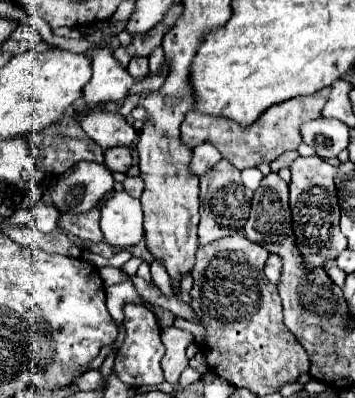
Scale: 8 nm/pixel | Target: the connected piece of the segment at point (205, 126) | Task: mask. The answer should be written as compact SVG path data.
M329 87L315 91L313 95L305 95L301 99L289 99L285 103L279 103L277 107L271 107L253 123L253 127L237 127L231 119L213 119L209 115L201 115L199 111L189 111L185 115L185 121L181 125L181 141L189 149L195 149L201 143L211 143L219 149L223 159L237 165L237 169L257 167L259 163L271 163L285 151L295 151L301 143L299 127L305 121L321 117L321 109L329 99Z

